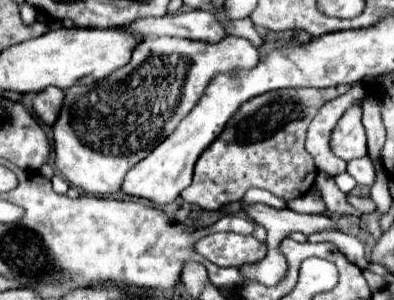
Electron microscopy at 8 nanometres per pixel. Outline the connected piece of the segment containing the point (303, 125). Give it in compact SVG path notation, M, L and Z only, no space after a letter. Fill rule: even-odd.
M349 84L335 88L287 88L247 100L211 146L203 150L195 164L193 182L181 192L181 198L189 204L201 206L203 210L219 210L229 202L241 200L249 188L269 190L285 202L307 194L315 184L317 168L303 146L305 132L317 110L325 102L345 94L349 88Z

